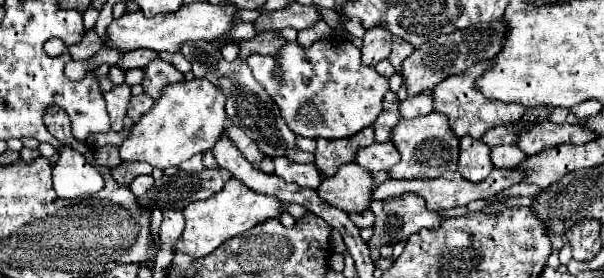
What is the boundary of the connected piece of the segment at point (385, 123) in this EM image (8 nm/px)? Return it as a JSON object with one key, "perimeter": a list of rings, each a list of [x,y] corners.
{"perimeter":[[[389,91],[383,97],[383,113],[379,113],[373,129],[375,129],[375,143],[383,143],[387,141],[387,137],[391,137],[391,129],[397,125],[399,121],[399,99],[393,91]]]}

